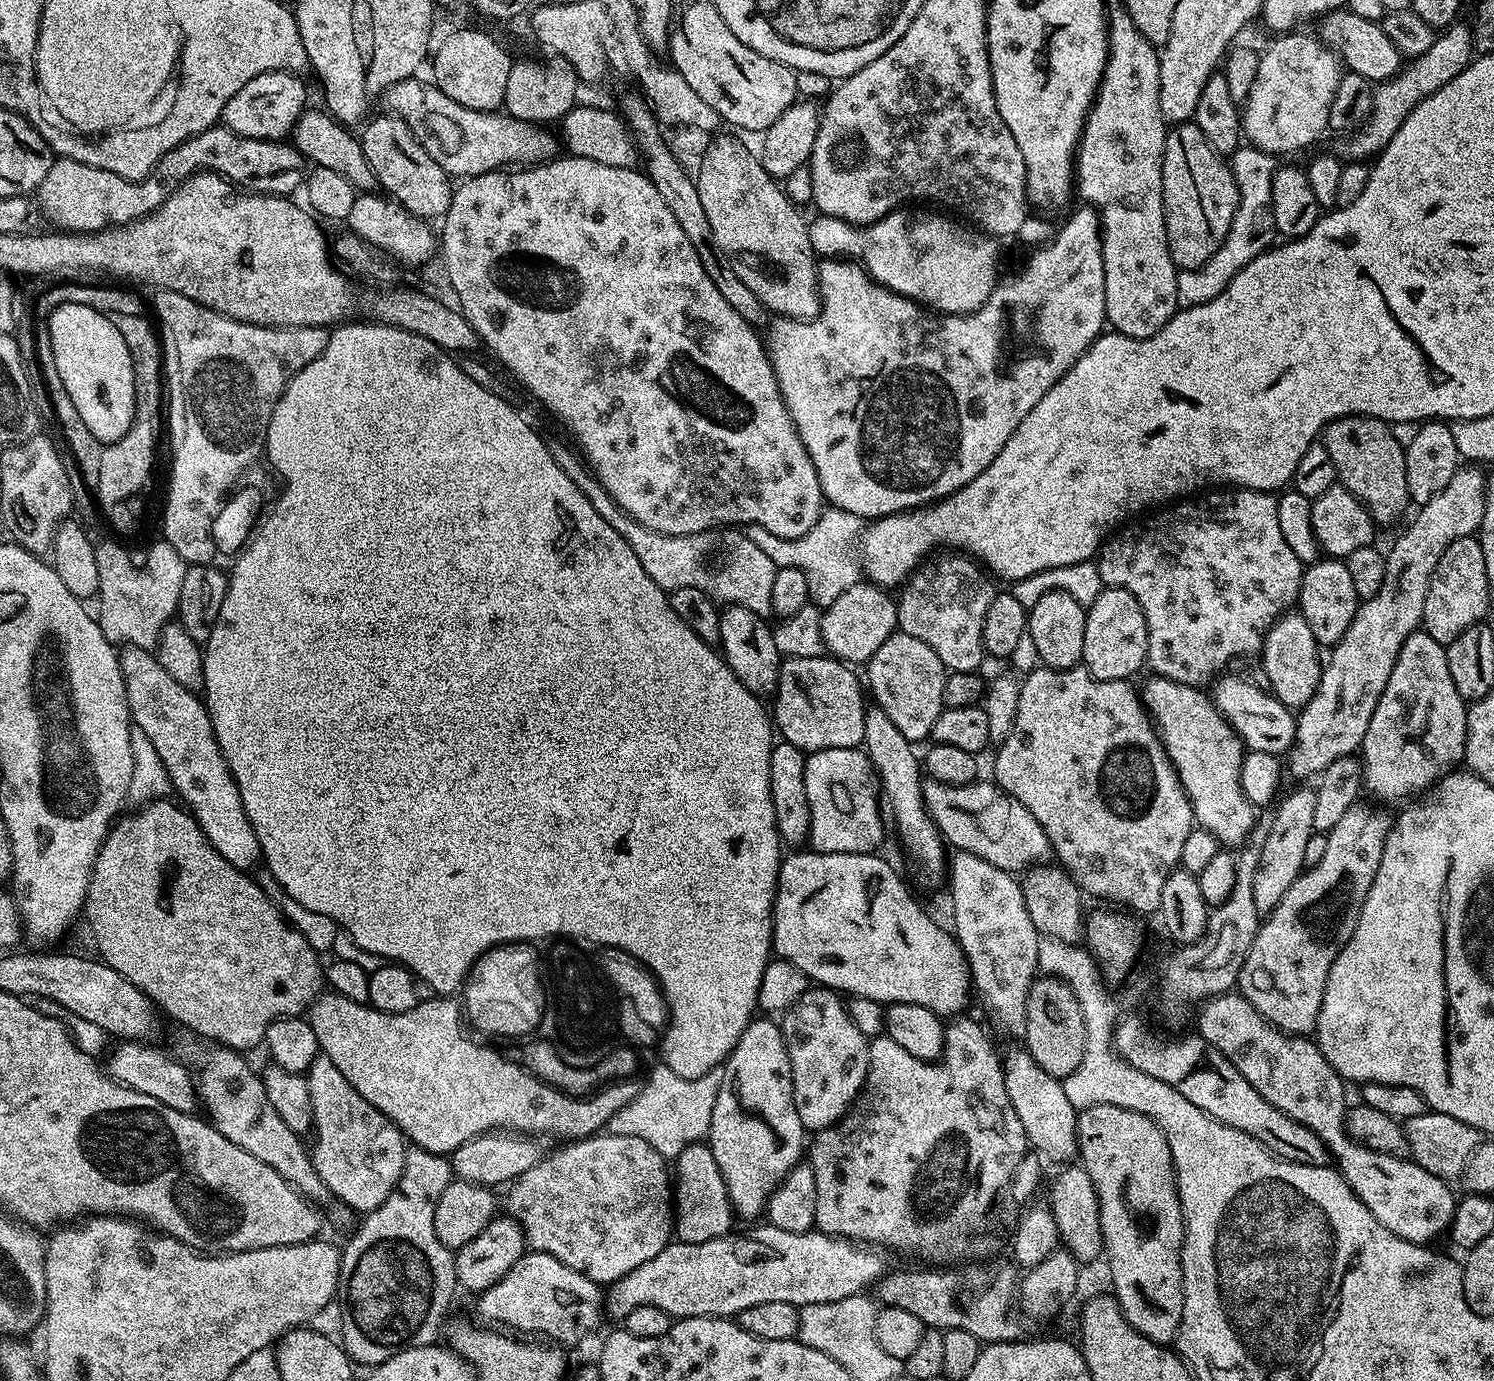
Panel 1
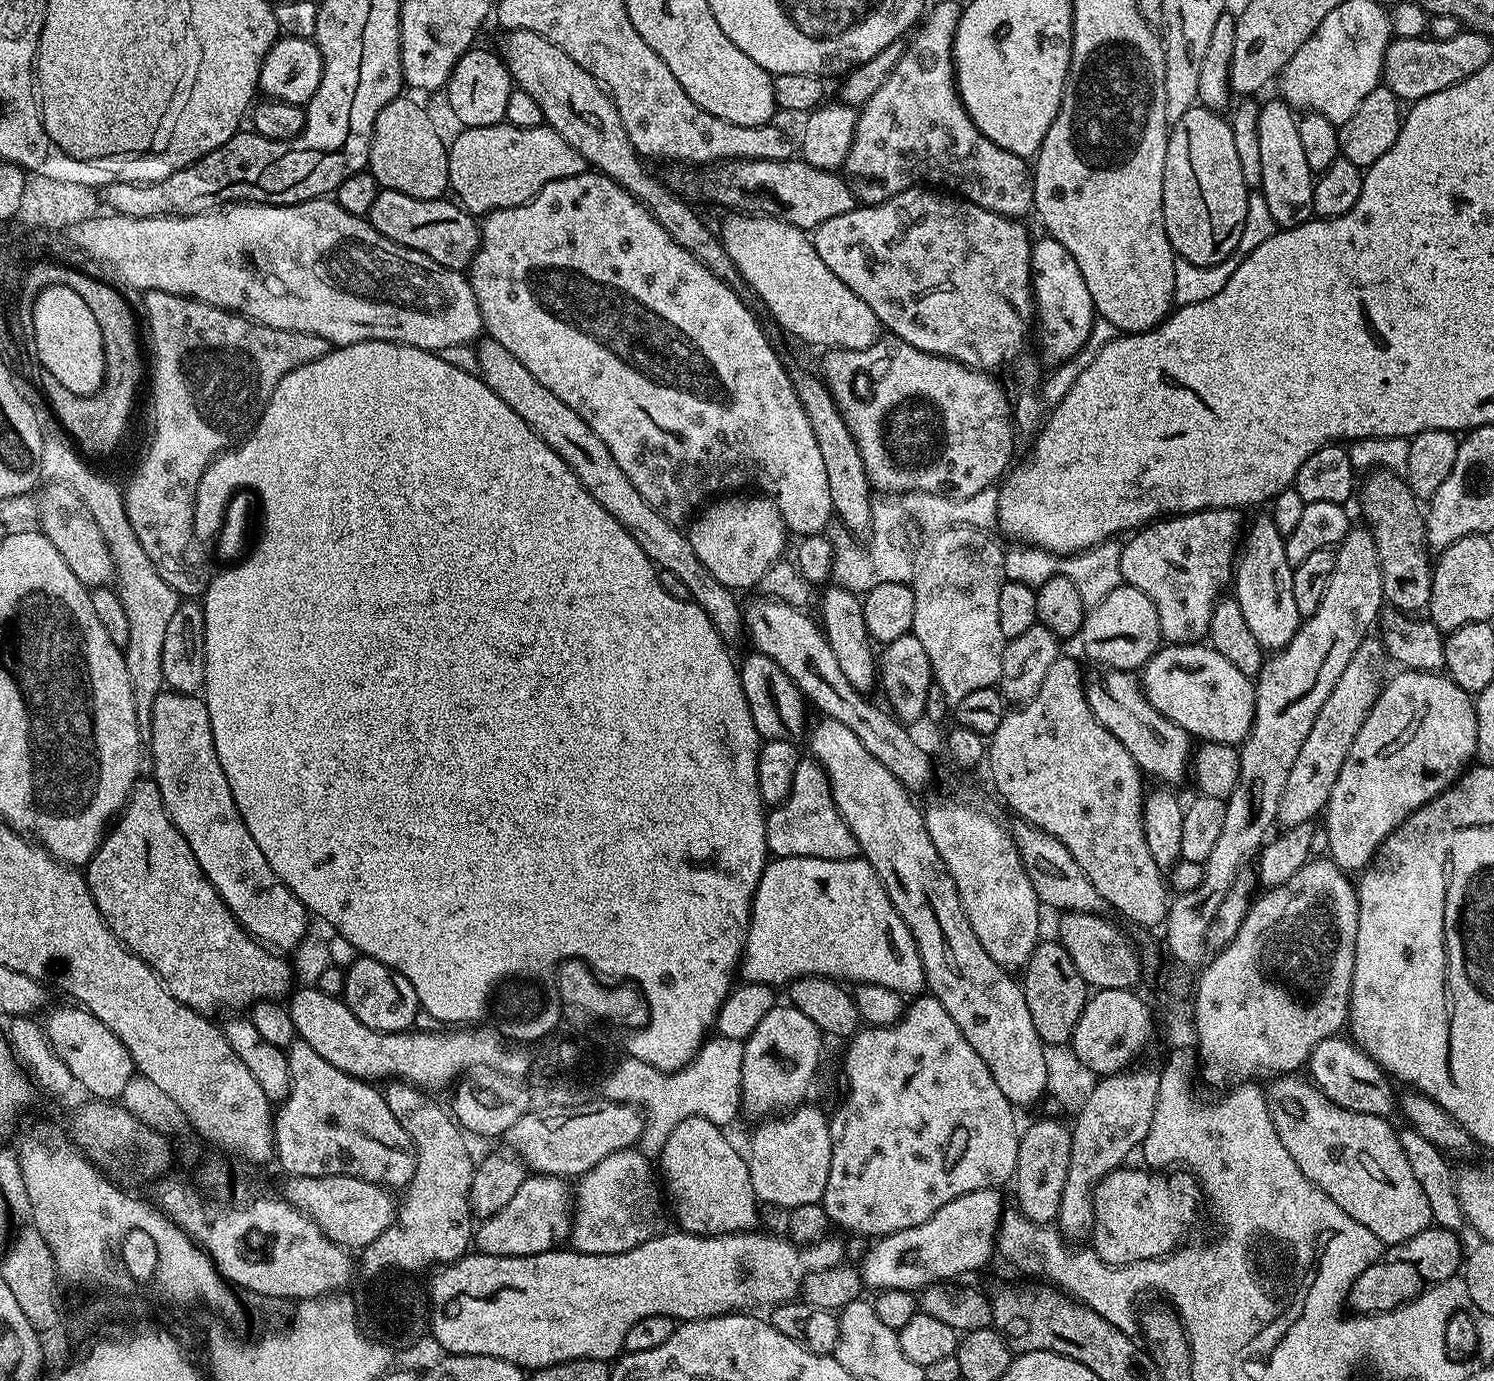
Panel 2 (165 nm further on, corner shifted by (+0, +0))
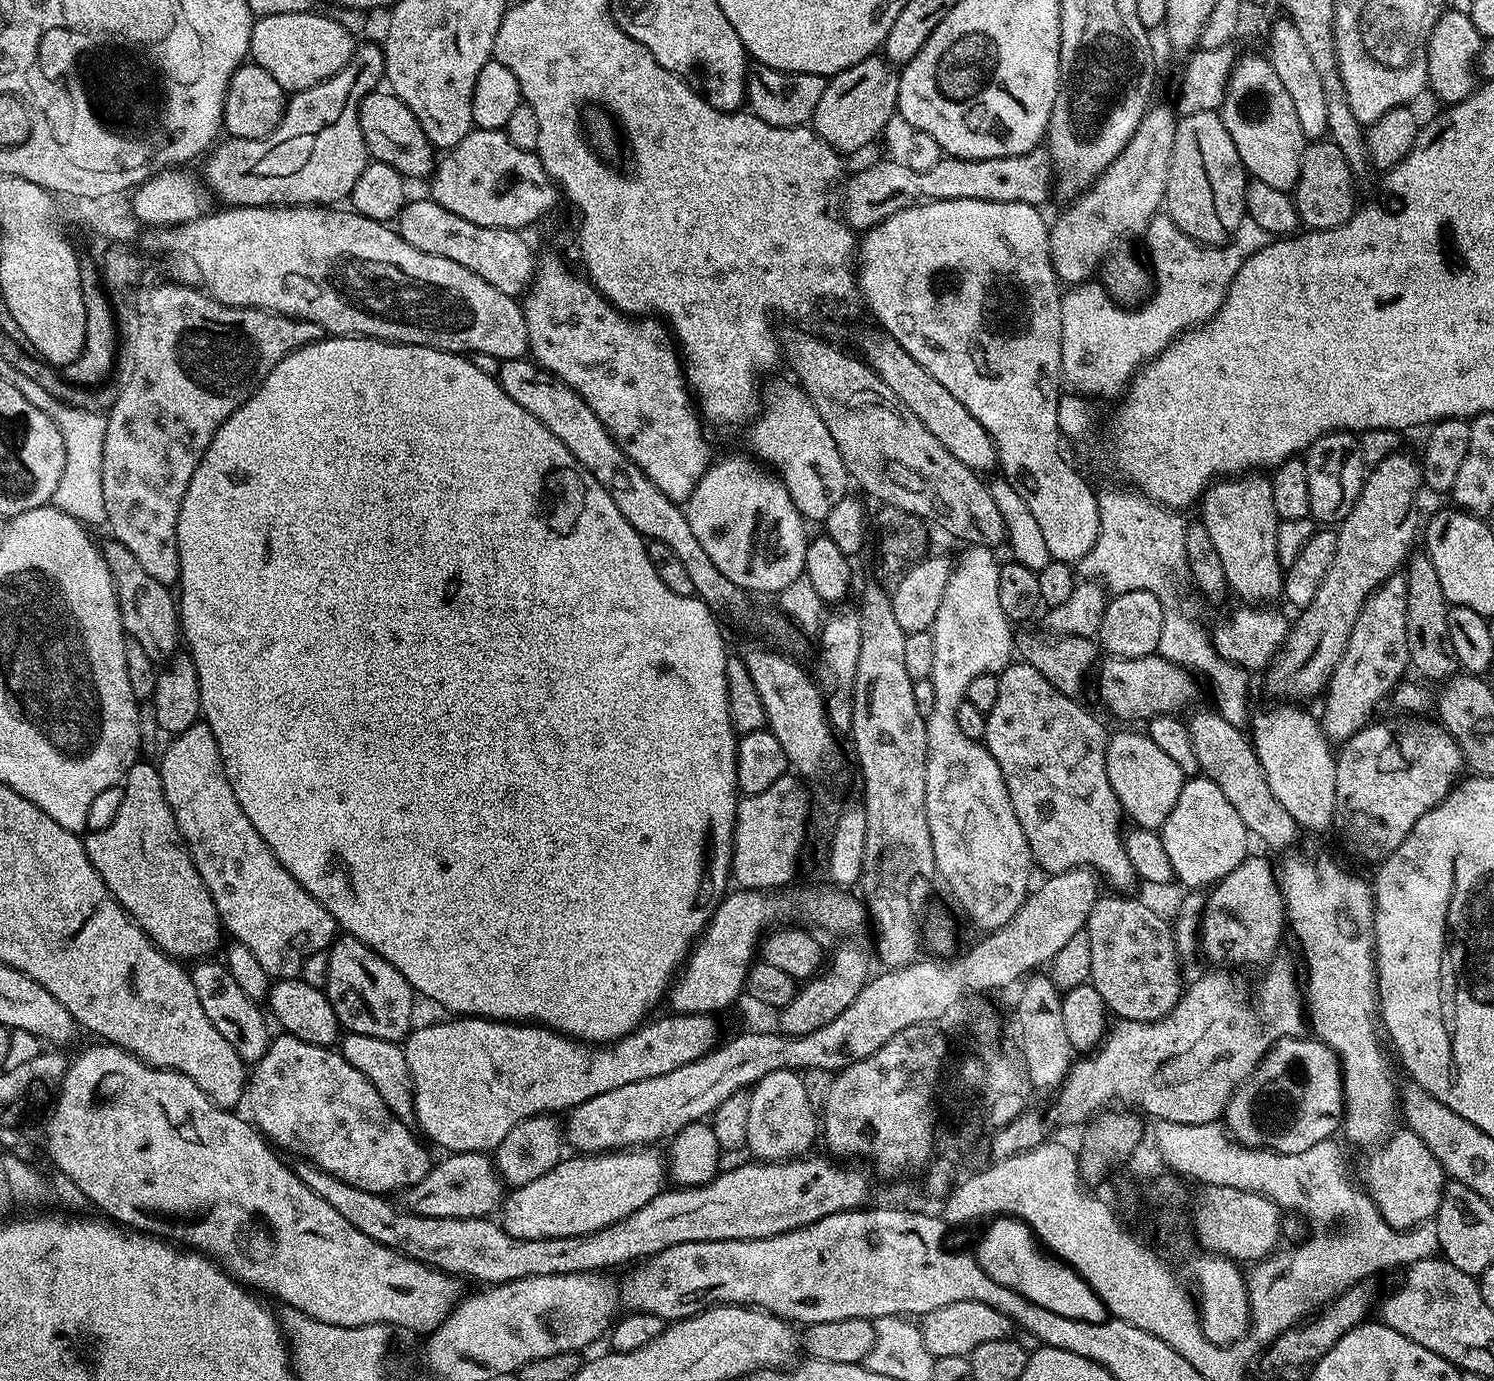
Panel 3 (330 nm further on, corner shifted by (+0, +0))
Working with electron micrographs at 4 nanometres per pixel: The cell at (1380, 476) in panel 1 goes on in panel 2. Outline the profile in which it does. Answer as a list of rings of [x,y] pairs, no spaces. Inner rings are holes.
[[[1373,470],[1363,477],[1358,488],[1358,500],[1360,496],[1360,508],[1364,511],[1363,523],[1372,532],[1374,542],[1378,546],[1378,562],[1382,570],[1382,586],[1384,587],[1385,601],[1399,612],[1420,614],[1425,611],[1430,602],[1430,590],[1432,589],[1433,561],[1428,560],[1430,549],[1428,537],[1424,534],[1424,521],[1426,519],[1422,508],[1419,508],[1418,498],[1410,490],[1407,479],[1403,475]]]

